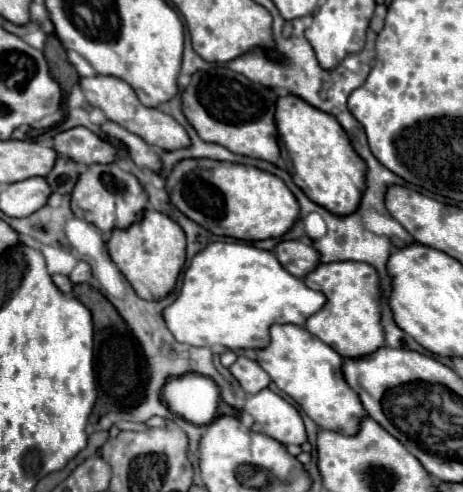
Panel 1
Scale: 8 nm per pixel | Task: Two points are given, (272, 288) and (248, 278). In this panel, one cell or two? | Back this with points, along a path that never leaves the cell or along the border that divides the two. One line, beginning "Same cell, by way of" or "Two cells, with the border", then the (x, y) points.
Same cell, by way of (259, 289)

